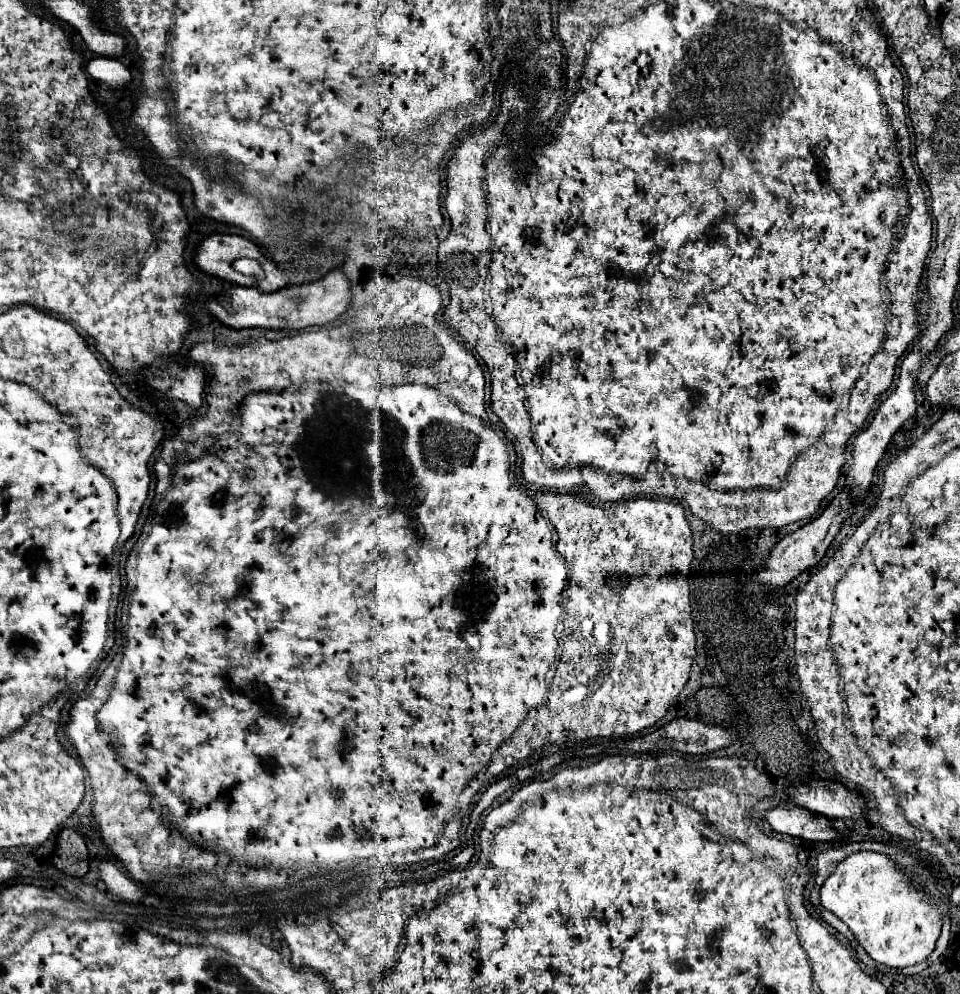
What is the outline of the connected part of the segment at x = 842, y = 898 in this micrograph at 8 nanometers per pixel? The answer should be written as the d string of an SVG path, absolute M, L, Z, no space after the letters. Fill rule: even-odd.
M855 852L847 856L843 862L835 866L833 874L823 882L819 894L821 894L821 906L833 912L839 920L843 920L851 928L857 942L867 950L867 954L875 962L891 966L891 968L905 968L905 966L913 966L917 962L927 960L927 956L933 952L935 942L941 934L939 910L929 902L929 898L921 890L909 884L903 872L885 854Z

